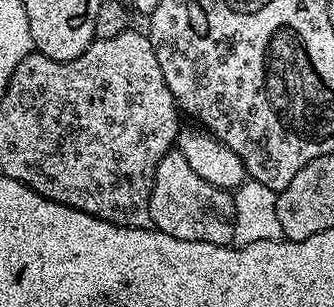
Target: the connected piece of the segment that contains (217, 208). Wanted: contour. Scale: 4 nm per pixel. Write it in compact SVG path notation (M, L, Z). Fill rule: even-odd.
M172 150L164 154L161 162L157 162L157 170L153 178L153 190L149 198L149 214L151 215L151 223L157 232L164 232L173 238L181 238L185 242L209 242L210 244L226 244L230 245L235 239L235 197L228 189L218 188L209 182L205 182L205 178L201 178L201 174L197 174L197 170L193 170L193 166L189 166L189 162L185 160L185 154L181 154L178 150Z

